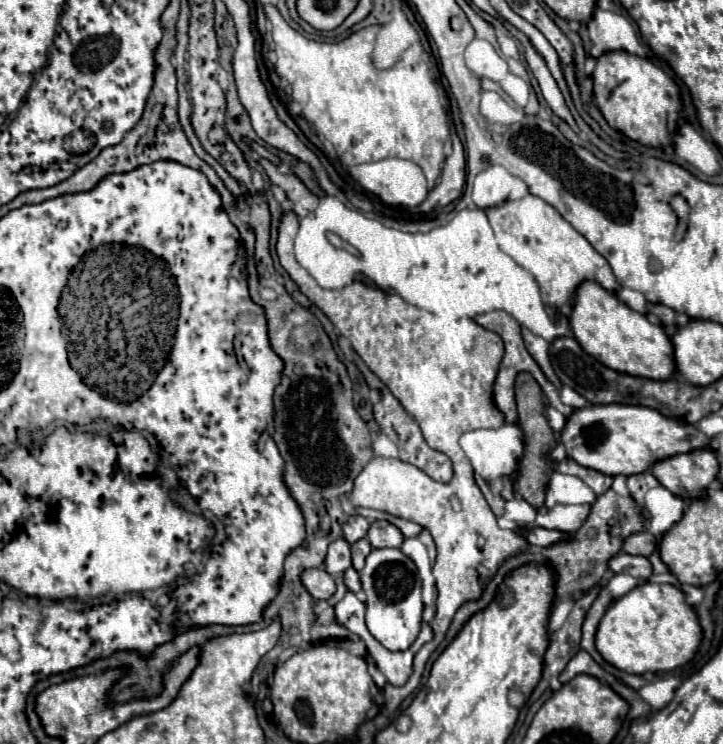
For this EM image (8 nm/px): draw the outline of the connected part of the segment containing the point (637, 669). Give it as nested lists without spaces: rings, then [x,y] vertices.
[[[645,583],[613,601],[597,629],[597,651],[605,661],[627,673],[665,673],[689,663],[703,639],[699,617],[675,585]]]

